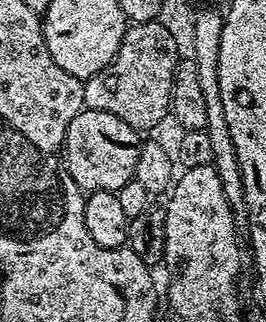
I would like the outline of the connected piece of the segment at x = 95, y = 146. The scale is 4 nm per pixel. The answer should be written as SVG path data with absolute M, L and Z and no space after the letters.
M85 108L68 127L64 139L64 163L68 165L70 178L74 178L76 185L85 193L117 193L135 177L141 143L141 133L122 122L122 118L106 114L106 110Z

